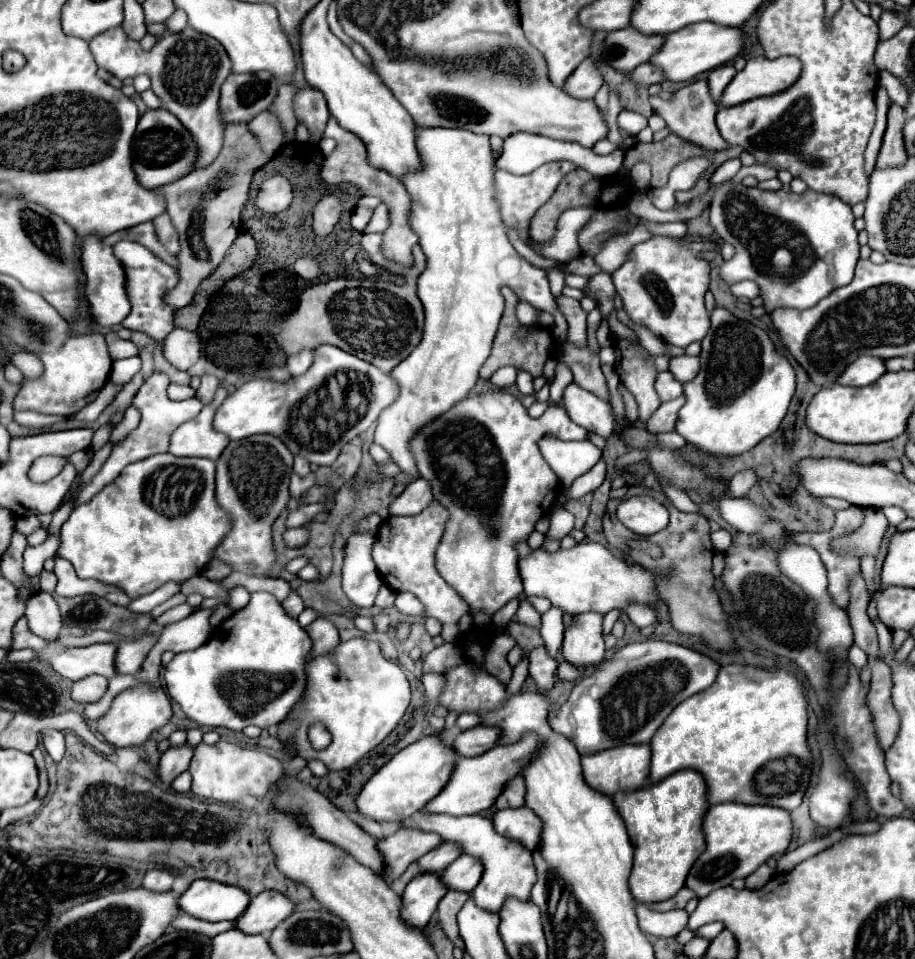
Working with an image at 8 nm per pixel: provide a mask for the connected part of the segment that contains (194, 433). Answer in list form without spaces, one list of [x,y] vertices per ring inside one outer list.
[[[220,386],[212,404],[206,404],[196,418],[178,426],[170,436],[168,454],[180,456],[180,458],[198,456],[198,458],[216,460],[230,442],[228,436],[224,436],[212,428],[214,412],[224,402],[226,396],[228,396],[228,390]]]

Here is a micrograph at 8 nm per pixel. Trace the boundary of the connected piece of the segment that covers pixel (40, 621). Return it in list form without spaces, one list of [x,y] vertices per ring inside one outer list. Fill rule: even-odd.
[[[40,590],[32,596],[28,596],[24,616],[28,618],[28,628],[36,636],[40,636],[44,640],[56,640],[60,636],[62,620],[60,620],[58,604],[54,602],[50,592]]]

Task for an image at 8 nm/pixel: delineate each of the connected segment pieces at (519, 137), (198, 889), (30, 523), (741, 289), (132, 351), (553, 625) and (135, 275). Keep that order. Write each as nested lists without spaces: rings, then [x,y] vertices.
[[[518,132],[518,134],[512,134],[504,140],[504,152],[502,156],[496,160],[496,166],[498,168],[504,168],[506,172],[512,172],[512,174],[530,174],[534,172],[538,166],[546,164],[546,162],[554,162],[554,160],[568,160],[568,162],[574,162],[576,166],[592,172],[594,176],[600,176],[600,178],[606,178],[606,176],[614,176],[620,166],[622,166],[622,160],[624,160],[624,152],[618,150],[618,152],[612,152],[612,154],[606,154],[606,156],[598,156],[594,154],[590,148],[584,148],[580,144],[574,144],[574,142],[560,142],[560,140],[552,140],[552,138],[546,138],[546,136],[538,136],[538,134],[528,134],[528,132]]]
[[[196,880],[180,896],[180,908],[200,920],[236,920],[248,908],[250,896],[242,888],[232,888],[214,880]]]
[[[34,514],[22,516],[22,518],[16,520],[16,530],[18,530],[18,532],[24,532],[26,536],[32,534],[36,528],[40,528],[40,522],[38,522],[38,518],[36,518]]]
[[[738,282],[738,284],[734,284],[732,286],[732,294],[736,296],[736,298],[740,298],[740,296],[744,296],[744,298],[750,298],[750,300],[754,300],[756,296],[758,296],[758,284],[756,282]]]
[[[110,332],[110,335],[106,336],[106,342],[108,342],[108,350],[110,350],[112,360],[138,356],[138,348],[136,348],[132,342],[126,342],[126,340],[118,338],[116,332]]]
[[[550,608],[544,616],[542,616],[542,628],[540,628],[540,636],[544,640],[544,648],[548,650],[548,654],[556,660],[556,656],[562,650],[562,640],[564,640],[564,624],[562,624],[562,610],[558,608]]]
[[[118,242],[114,246],[114,254],[124,264],[124,270],[128,276],[128,296],[132,302],[132,312],[122,322],[122,326],[128,330],[144,332],[146,336],[150,336],[156,342],[164,342],[168,332],[172,332],[172,328],[174,328],[174,312],[176,312],[176,308],[172,308],[172,306],[168,306],[168,302],[164,302],[164,296],[168,294],[168,290],[172,290],[178,284],[178,278],[180,278],[178,270],[174,266],[166,264],[164,260],[156,258],[148,248],[144,248],[142,244],[136,244],[136,242]]]

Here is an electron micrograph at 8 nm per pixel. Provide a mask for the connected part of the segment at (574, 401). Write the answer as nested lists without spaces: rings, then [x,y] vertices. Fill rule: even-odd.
[[[570,384],[564,390],[564,404],[568,416],[588,432],[594,432],[602,438],[610,438],[614,434],[616,420],[612,406],[606,400],[582,390],[578,384]]]

